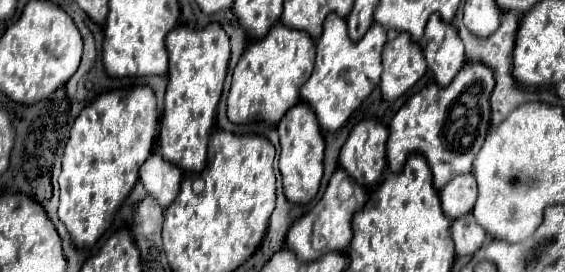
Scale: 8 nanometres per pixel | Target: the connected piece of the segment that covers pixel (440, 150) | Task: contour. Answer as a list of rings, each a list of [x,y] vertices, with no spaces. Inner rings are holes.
[[[465,63],[465,67],[461,69],[461,73],[451,81],[451,85],[447,87],[437,87],[435,83],[423,87],[419,93],[415,93],[393,117],[391,125],[389,125],[389,141],[387,141],[387,165],[391,173],[401,171],[401,167],[405,165],[405,159],[411,153],[419,153],[425,155],[431,171],[433,171],[433,183],[435,189],[441,191],[441,187],[445,187],[453,177],[463,175],[463,173],[471,173],[473,169],[473,161],[481,149],[481,143],[485,141],[485,135],[489,131],[489,119],[491,119],[491,107],[489,107],[489,97],[491,91],[495,87],[493,81],[493,71],[489,67],[485,67],[483,63]]]

